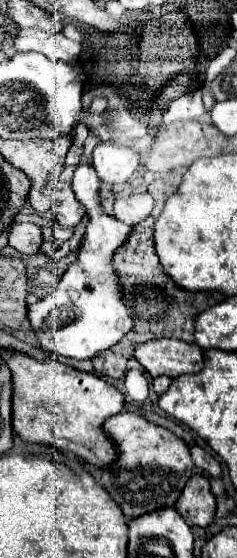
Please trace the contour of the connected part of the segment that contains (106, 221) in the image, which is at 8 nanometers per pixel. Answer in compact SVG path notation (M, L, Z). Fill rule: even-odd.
M82 162L74 172L72 188L90 216L78 262L66 270L60 284L46 298L28 306L28 318L42 350L82 360L108 350L134 326L130 310L120 300L120 284L110 264L112 252L126 242L132 228L102 212L98 196L100 180L88 162Z

